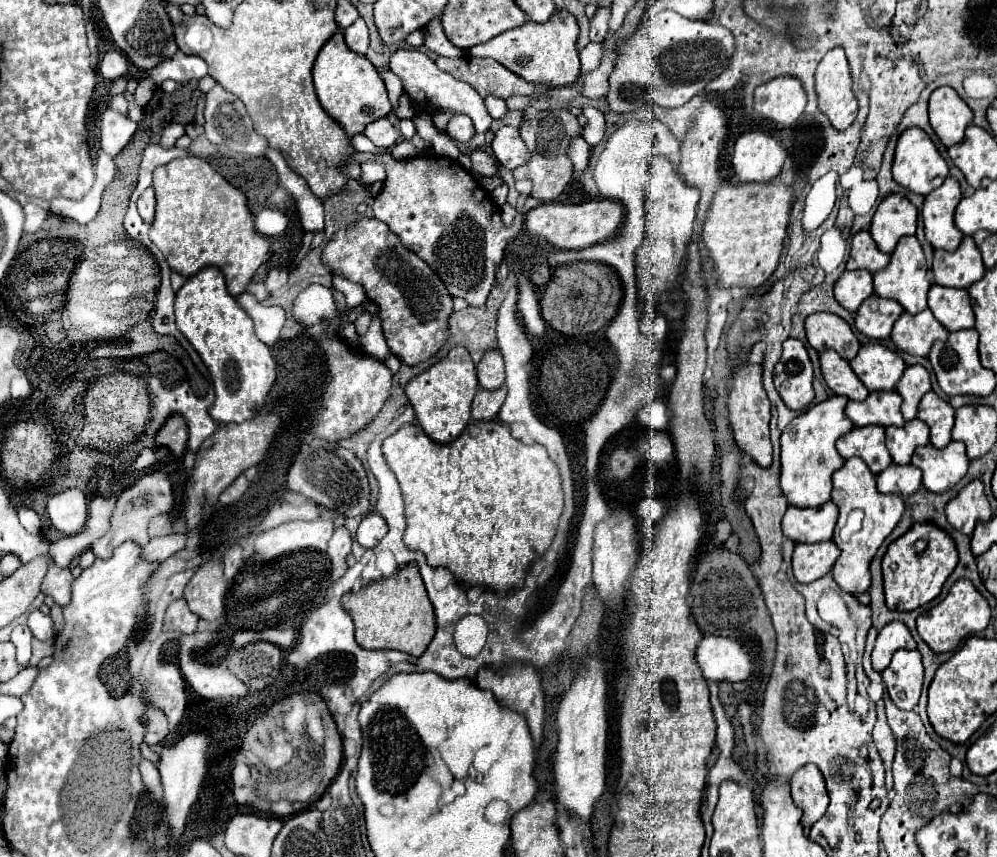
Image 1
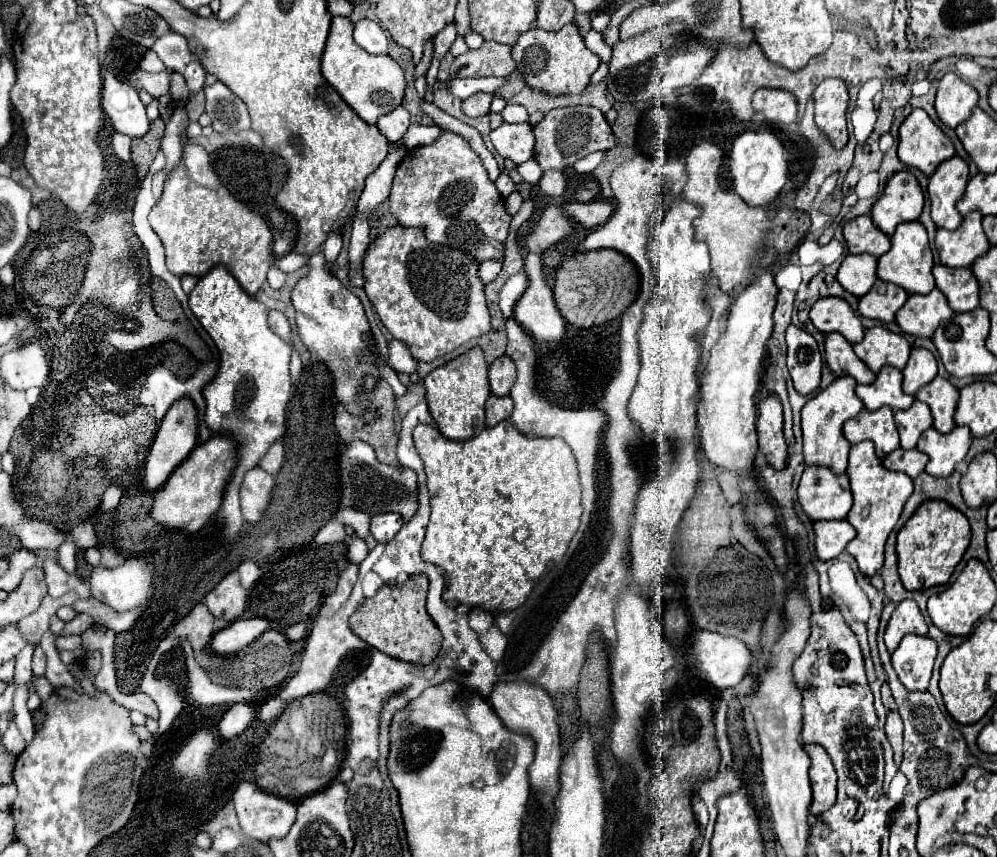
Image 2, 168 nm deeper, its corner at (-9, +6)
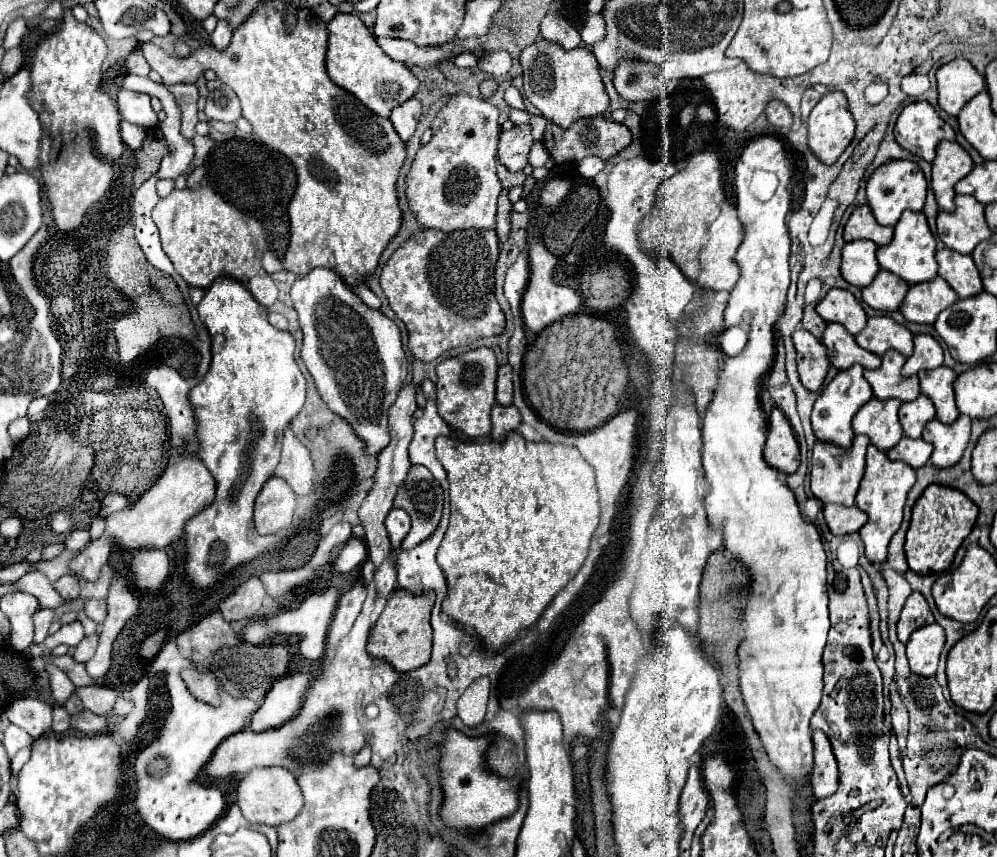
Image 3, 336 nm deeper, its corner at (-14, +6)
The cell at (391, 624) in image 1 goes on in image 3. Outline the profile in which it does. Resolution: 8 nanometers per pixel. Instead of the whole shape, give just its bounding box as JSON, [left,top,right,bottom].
[368,589,434,673]

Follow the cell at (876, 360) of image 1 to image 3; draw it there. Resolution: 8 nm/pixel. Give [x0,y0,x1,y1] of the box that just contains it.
[856,315,914,357]

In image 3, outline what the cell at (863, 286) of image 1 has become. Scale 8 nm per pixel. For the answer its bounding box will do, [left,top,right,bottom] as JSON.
[842,239,880,287]

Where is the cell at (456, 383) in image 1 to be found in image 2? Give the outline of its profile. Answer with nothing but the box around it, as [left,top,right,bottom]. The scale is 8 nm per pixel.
[423,347,491,441]

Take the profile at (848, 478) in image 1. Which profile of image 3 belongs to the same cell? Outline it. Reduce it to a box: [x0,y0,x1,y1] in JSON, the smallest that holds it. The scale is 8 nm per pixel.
[856,445,916,563]

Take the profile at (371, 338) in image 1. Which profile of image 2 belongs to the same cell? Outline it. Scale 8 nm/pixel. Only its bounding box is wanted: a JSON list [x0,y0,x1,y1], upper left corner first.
[387,339,417,373]

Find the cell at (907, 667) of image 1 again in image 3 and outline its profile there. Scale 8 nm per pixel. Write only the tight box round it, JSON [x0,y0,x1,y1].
[908,623,944,677]

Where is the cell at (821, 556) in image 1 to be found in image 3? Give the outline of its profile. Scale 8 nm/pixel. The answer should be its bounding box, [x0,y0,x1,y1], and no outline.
[824,503,868,537]

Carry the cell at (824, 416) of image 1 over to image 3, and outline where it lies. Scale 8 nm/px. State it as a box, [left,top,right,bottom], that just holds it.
[812,365,872,447]

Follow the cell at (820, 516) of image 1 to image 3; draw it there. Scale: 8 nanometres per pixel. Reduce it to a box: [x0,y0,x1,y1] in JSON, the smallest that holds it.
[810,435,870,507]

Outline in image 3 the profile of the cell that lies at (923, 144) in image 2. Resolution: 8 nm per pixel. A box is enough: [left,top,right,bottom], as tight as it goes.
[894,101,956,163]

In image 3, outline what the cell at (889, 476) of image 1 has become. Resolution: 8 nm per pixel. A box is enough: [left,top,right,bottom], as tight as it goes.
[886,437,932,469]

